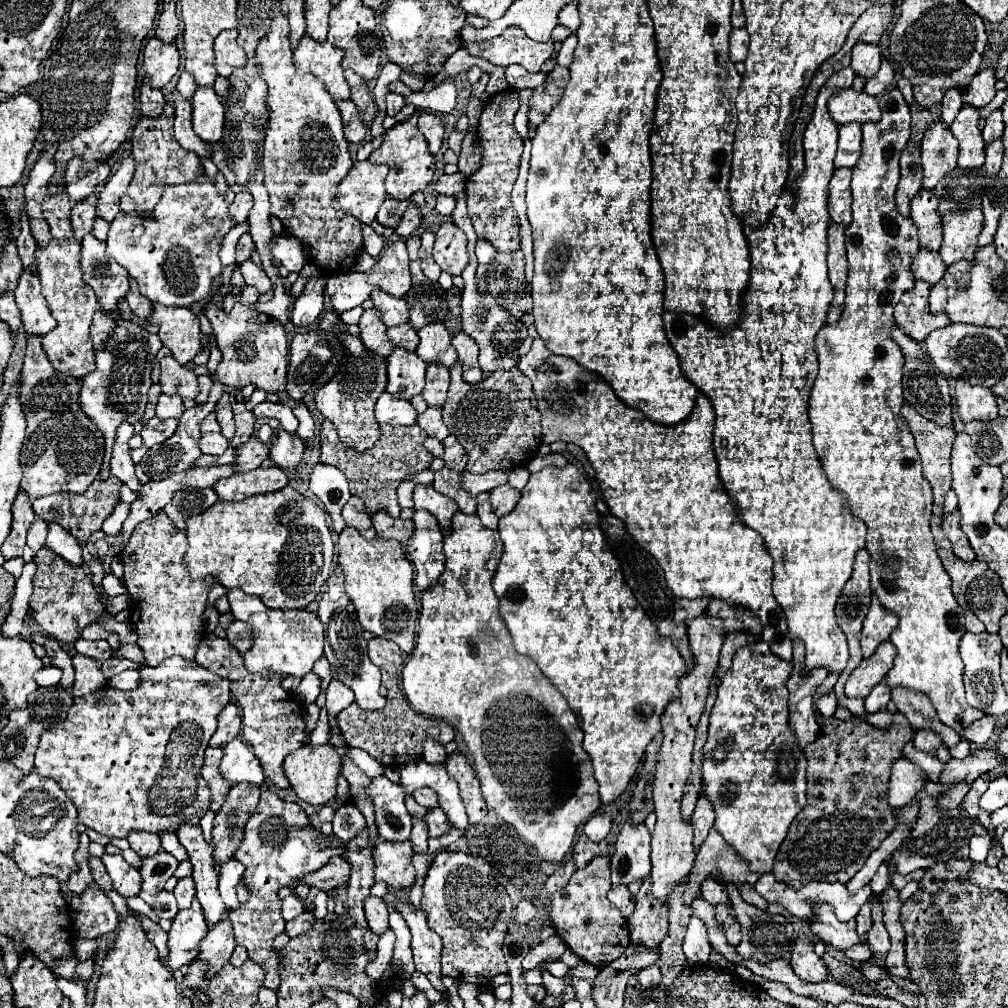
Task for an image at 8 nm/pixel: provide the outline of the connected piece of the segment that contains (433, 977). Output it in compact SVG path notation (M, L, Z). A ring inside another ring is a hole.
M400 902L396 908L404 916L408 928L412 932L412 952L414 952L414 966L416 966L416 970L426 974L428 980L432 982L432 986L438 992L448 994L446 986L442 984L442 974L440 974L440 952L442 952L440 936L434 934L428 928L424 912L414 910L412 904Z

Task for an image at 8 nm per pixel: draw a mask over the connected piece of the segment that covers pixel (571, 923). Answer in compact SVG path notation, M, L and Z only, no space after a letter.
M594 858L594 862L590 862L586 868L576 870L570 882L552 896L550 904L550 920L556 934L576 956L598 968L620 958L630 944L626 920L606 898L612 888L608 882L608 862L610 858Z

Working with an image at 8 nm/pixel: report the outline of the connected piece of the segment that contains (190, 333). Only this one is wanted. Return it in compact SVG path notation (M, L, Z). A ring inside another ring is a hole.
M154 304L150 324L158 326L158 338L180 364L192 362L202 350L198 316L190 308L166 308Z

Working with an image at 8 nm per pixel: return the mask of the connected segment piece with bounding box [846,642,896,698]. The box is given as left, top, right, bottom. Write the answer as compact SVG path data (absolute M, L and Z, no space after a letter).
M882 642L876 652L866 660L860 662L858 668L852 670L846 682L846 696L848 698L866 698L870 690L888 674L896 658L896 648L890 642Z

